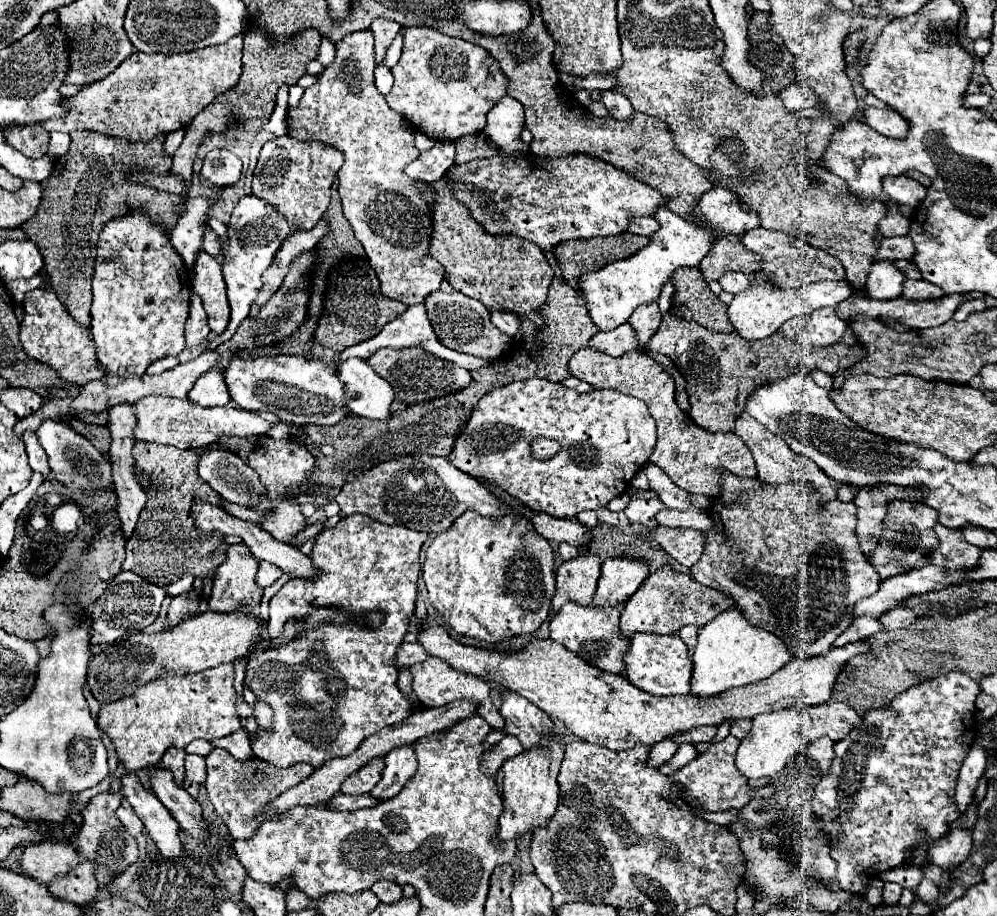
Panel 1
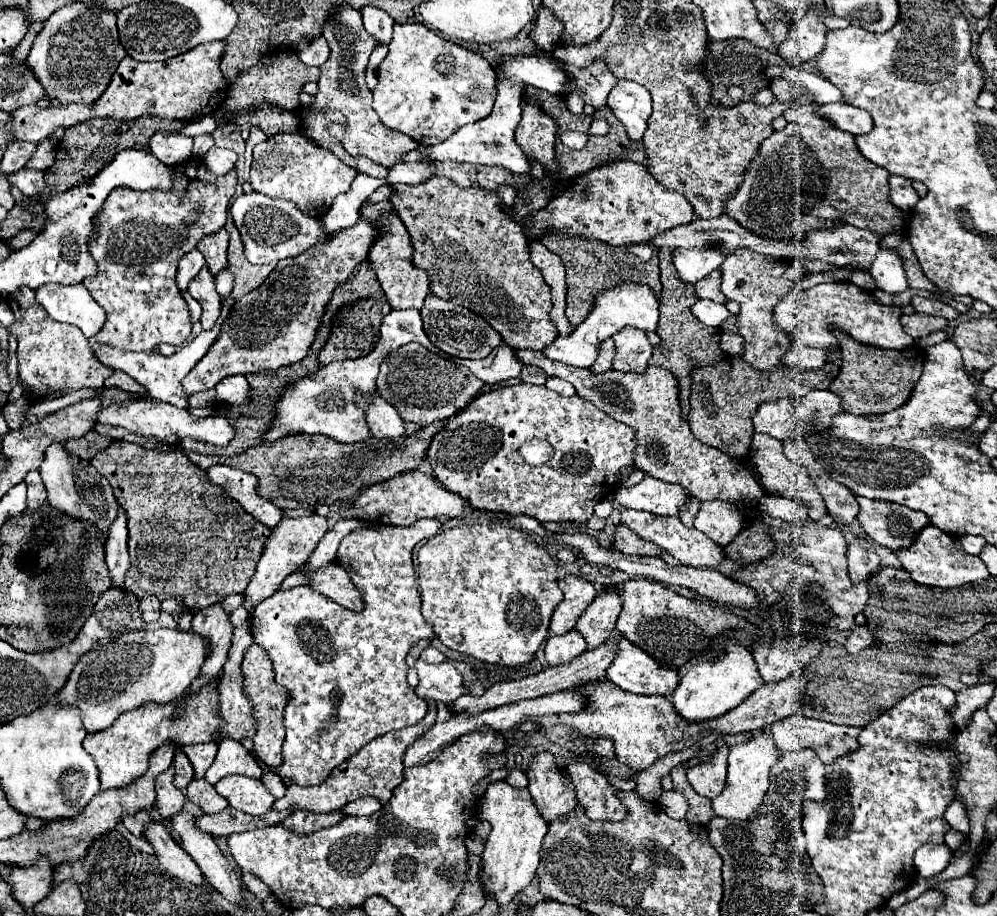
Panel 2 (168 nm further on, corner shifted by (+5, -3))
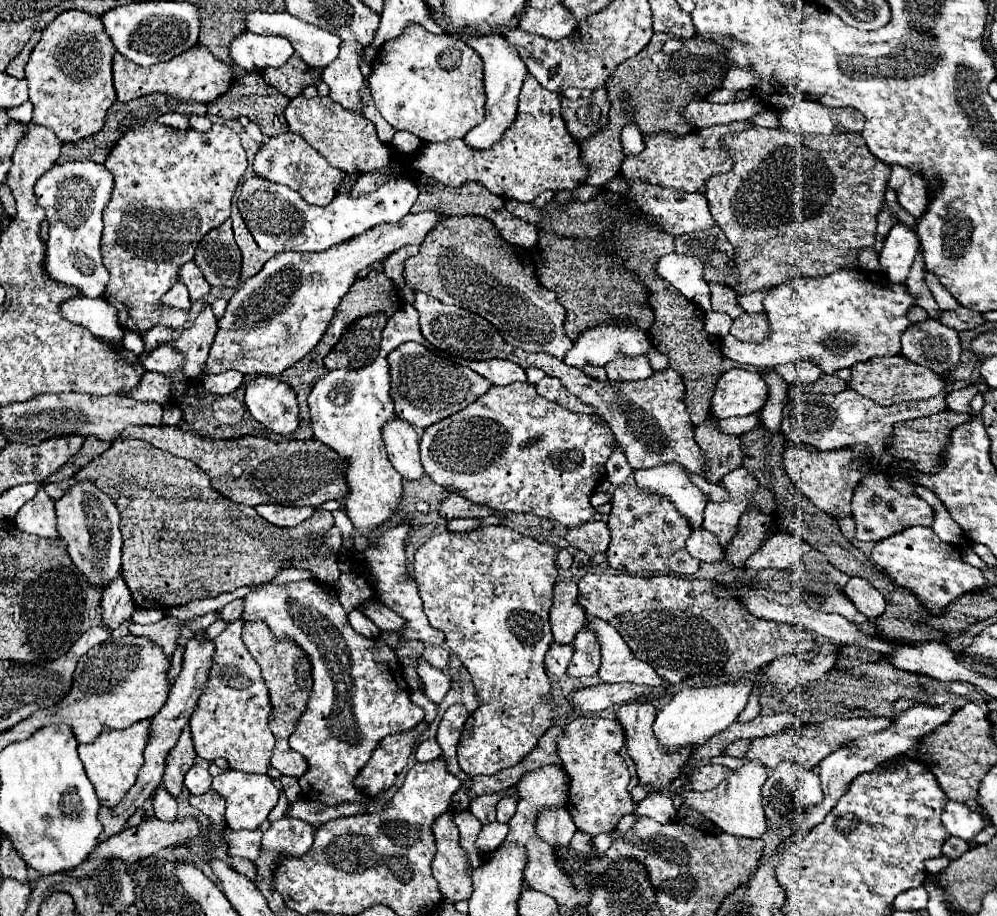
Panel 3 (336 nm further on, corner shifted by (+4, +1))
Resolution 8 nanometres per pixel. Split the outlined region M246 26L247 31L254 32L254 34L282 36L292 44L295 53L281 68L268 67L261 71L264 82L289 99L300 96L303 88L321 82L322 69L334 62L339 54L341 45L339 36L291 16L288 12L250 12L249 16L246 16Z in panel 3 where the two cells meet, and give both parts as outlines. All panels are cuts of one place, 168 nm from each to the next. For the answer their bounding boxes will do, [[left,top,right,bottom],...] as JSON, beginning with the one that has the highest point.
[[246,12,341,68],[261,53,322,99]]

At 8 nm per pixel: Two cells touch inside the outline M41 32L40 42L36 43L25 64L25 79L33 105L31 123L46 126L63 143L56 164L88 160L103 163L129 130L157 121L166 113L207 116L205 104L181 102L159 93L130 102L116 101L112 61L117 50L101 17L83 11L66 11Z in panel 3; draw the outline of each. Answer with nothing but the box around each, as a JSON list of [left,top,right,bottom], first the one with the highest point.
[[25,11,117,143],[56,93,207,165]]

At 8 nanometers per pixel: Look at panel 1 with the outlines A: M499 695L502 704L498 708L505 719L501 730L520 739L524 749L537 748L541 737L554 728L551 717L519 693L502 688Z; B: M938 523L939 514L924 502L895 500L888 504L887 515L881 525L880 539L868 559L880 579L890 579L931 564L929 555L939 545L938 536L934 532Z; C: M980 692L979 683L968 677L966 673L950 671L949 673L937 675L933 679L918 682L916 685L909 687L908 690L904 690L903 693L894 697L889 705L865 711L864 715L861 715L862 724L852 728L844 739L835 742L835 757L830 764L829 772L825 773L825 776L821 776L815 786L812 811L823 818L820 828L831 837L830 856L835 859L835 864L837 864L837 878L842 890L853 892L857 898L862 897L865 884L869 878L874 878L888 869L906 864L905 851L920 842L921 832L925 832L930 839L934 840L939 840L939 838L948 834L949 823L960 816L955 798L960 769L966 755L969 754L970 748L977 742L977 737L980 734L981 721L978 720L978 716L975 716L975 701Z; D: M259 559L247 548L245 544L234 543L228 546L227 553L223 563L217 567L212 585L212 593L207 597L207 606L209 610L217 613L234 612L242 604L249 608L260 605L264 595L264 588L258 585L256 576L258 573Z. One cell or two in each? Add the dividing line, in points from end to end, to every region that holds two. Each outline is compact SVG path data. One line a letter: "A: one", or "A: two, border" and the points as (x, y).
A: one
B: one
C: one
D: one

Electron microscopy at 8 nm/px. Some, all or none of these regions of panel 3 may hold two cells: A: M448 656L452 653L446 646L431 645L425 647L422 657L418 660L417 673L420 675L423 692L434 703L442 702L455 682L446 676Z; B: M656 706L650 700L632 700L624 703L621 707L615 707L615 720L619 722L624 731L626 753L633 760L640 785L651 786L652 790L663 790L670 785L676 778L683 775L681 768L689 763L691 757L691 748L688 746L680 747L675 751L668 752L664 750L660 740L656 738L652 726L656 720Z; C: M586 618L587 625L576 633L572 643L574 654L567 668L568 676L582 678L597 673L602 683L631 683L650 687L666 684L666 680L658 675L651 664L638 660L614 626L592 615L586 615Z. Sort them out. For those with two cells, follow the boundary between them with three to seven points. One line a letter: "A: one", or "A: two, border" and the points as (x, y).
A: two, border (420, 657), (423, 657), (434, 666), (445, 670)
B: one
C: two, border (587, 625), (597, 636), (596, 639), (599, 645), (600, 663), (597, 673)

